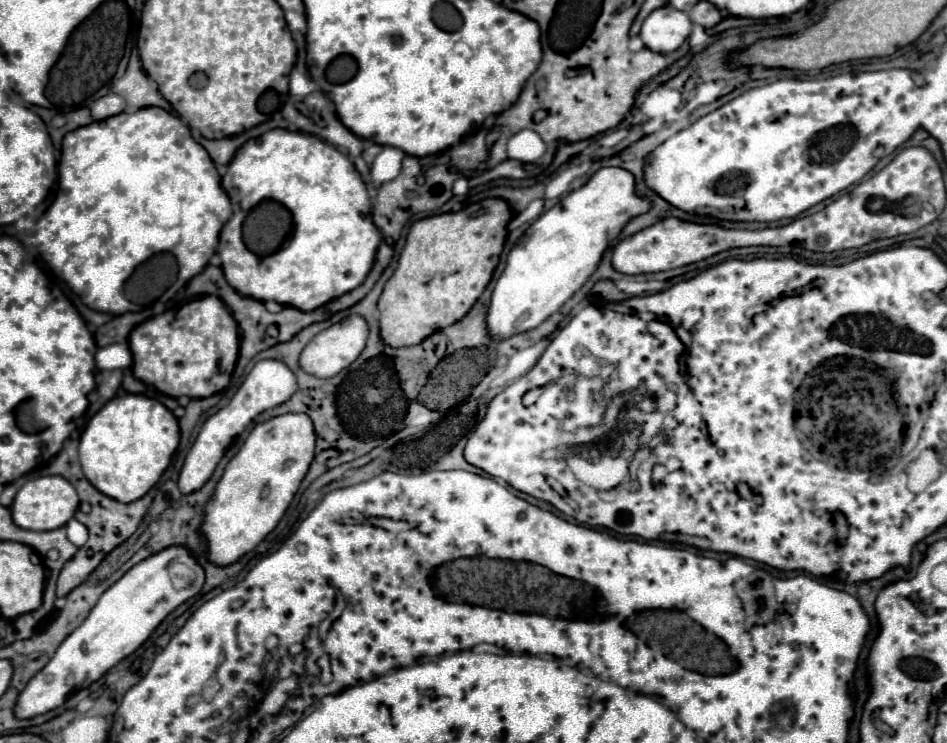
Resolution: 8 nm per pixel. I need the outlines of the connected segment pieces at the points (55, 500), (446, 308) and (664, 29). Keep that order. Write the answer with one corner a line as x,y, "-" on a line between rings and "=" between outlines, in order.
44,475
26,481
22,489
16,493
14,503
10,505
14,523
30,531
52,531
56,527
62,527
74,517
76,509
78,509
76,489
64,477
58,475
=
484,199
458,213
416,221
408,231
398,267
378,301
382,339
392,347
408,347
434,333
434,327
460,321
490,283
500,263
512,217
514,213
504,199
=
664,5
652,11
652,15
648,15
648,19
642,23
640,37
650,51
670,53
686,41
690,29
692,21
686,13
676,11
670,5

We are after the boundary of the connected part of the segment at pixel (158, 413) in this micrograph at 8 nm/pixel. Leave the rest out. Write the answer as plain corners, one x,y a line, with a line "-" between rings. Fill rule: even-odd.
128,393
110,399
90,419
79,439
79,462
86,479
100,493
120,503
132,503
156,485
179,441
179,421
160,401

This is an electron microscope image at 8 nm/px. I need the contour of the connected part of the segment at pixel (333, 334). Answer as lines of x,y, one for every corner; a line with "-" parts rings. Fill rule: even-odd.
350,315
338,323
334,323
332,327
320,331
302,351
300,355
300,367
316,377
334,377
338,375
342,369
346,369
350,363
354,363
358,359
358,355
362,353
362,349
366,347
366,339
368,339
368,323
362,315

